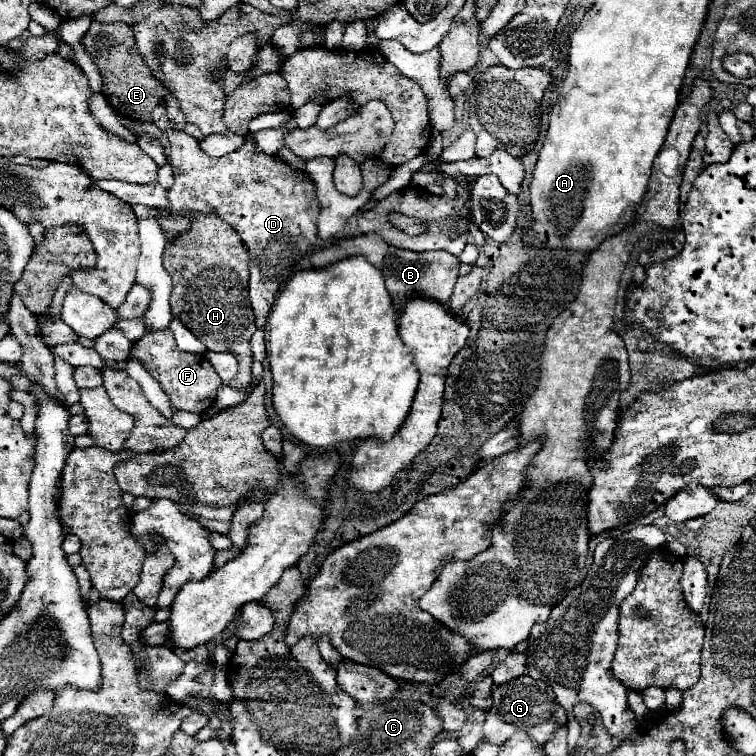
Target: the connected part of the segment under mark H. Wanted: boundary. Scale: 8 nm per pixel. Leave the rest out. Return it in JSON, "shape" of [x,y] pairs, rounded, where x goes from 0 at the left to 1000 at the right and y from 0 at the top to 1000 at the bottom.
{"shape":[[[286,283],[254,286],[251,302],[243,310],[220,317],[217,354],[230,370],[225,392],[228,415],[235,418],[278,466],[304,466],[315,476],[315,503],[304,505],[310,513],[328,511],[333,484],[331,444],[339,429],[328,397],[328,352],[328,328],[304,296]]]}

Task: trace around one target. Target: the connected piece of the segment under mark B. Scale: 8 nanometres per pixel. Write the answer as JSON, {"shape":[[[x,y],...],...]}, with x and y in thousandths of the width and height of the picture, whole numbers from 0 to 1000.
{"shape":[[[476,310],[468,315],[455,315],[452,323],[444,320],[437,328],[426,328],[410,339],[415,354],[429,354],[434,349],[444,349],[450,344],[466,341],[466,339],[481,339],[492,352],[497,352],[508,368],[511,368],[511,381],[516,392],[521,394],[521,405],[526,413],[532,413],[534,402],[545,392],[577,397],[579,402],[590,402],[598,392],[598,381],[606,368],[606,352],[608,344],[593,333],[542,333],[542,331],[529,331],[505,317],[500,310]]]}

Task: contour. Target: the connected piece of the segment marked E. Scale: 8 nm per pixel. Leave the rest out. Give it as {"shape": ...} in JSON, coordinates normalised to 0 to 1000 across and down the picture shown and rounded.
{"shape":[[[122,29],[116,42],[108,48],[108,61],[116,69],[116,74],[130,87],[130,95],[135,101],[135,124],[140,127],[143,138],[148,138],[151,148],[185,161],[201,161],[201,146],[209,140],[212,132],[220,132],[222,143],[225,138],[235,135],[230,124],[212,111],[198,95],[198,90],[190,85],[188,74],[183,71],[180,56],[177,56],[177,40],[167,29],[146,29],[146,32],[130,32]]]}

